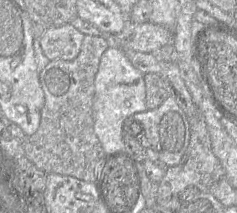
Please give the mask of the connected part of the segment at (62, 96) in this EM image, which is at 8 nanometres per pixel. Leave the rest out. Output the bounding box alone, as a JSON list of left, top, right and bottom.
[23,35,111,184]

